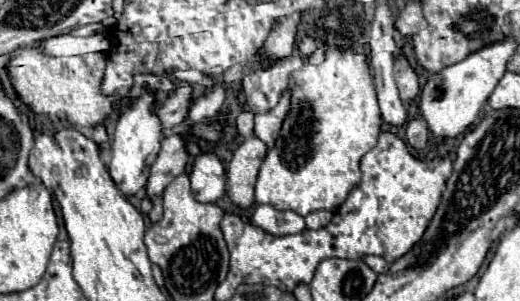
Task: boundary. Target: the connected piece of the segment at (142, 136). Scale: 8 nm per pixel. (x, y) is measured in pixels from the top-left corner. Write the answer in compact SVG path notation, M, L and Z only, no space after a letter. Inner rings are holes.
M144 93L138 99L134 99L132 107L118 119L116 123L116 133L112 141L112 163L108 167L110 177L114 185L126 195L136 195L140 189L146 187L150 165L154 163L158 151L160 151L160 119L152 111L154 105L154 95Z

